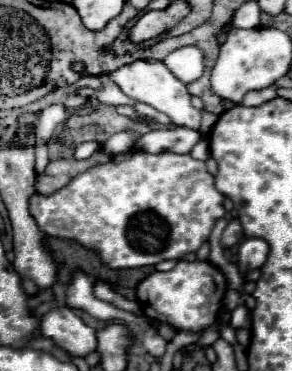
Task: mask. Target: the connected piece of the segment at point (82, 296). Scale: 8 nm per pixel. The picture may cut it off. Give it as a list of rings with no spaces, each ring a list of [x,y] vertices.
[[[77,273],[73,283],[69,283],[67,287],[67,305],[69,307],[77,307],[87,311],[89,315],[103,319],[103,321],[111,321],[111,319],[119,319],[125,323],[137,323],[137,317],[133,313],[121,311],[121,309],[113,309],[109,303],[99,301],[93,295],[93,281],[85,275],[85,273]]]

